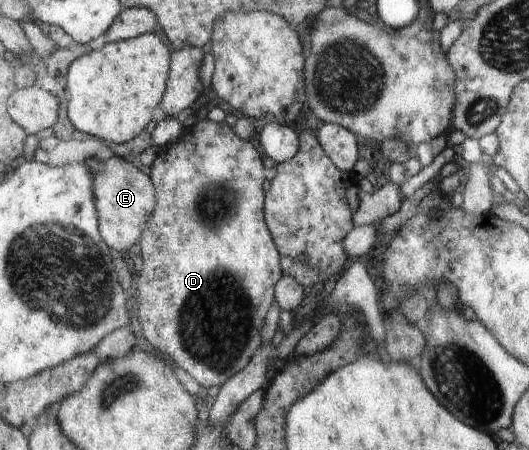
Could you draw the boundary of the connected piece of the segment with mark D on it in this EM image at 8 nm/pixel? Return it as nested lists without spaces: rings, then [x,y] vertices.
[[[208,118],[193,125],[190,142],[193,144],[192,149],[187,149],[183,139],[179,139],[175,144],[160,150],[151,166],[152,183],[155,184],[158,204],[140,244],[143,270],[137,282],[137,289],[133,293],[133,307],[137,311],[143,334],[155,352],[161,352],[165,354],[165,357],[171,358],[180,370],[199,382],[201,389],[208,389],[211,386],[221,387],[223,383],[231,380],[231,377],[250,364],[250,359],[258,352],[261,346],[261,328],[265,322],[265,314],[273,304],[273,288],[282,278],[283,272],[282,268],[279,268],[280,252],[277,252],[274,237],[270,235],[270,230],[267,230],[267,224],[263,220],[263,198],[266,197],[263,196],[265,174],[263,174],[263,160],[257,148],[251,142],[237,138],[235,132],[227,124],[216,123]]]

